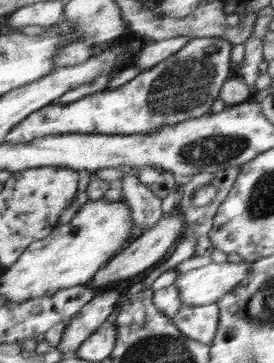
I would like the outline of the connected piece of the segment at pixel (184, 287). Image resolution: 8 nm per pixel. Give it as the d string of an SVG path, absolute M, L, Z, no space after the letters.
M211 262L206 266L178 273L176 281L181 305L214 304L235 289L251 271L250 262Z

